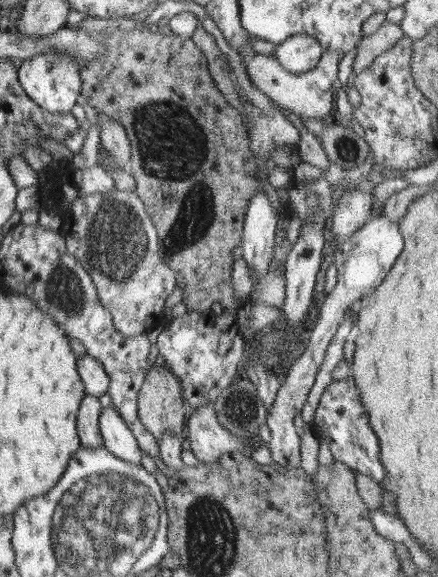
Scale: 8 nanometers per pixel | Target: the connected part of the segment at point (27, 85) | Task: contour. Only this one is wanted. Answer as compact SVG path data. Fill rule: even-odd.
M48 50L28 60L18 70L18 81L23 90L37 105L51 113L71 113L73 105L79 102L82 94L81 65L75 62L68 52L61 54Z

